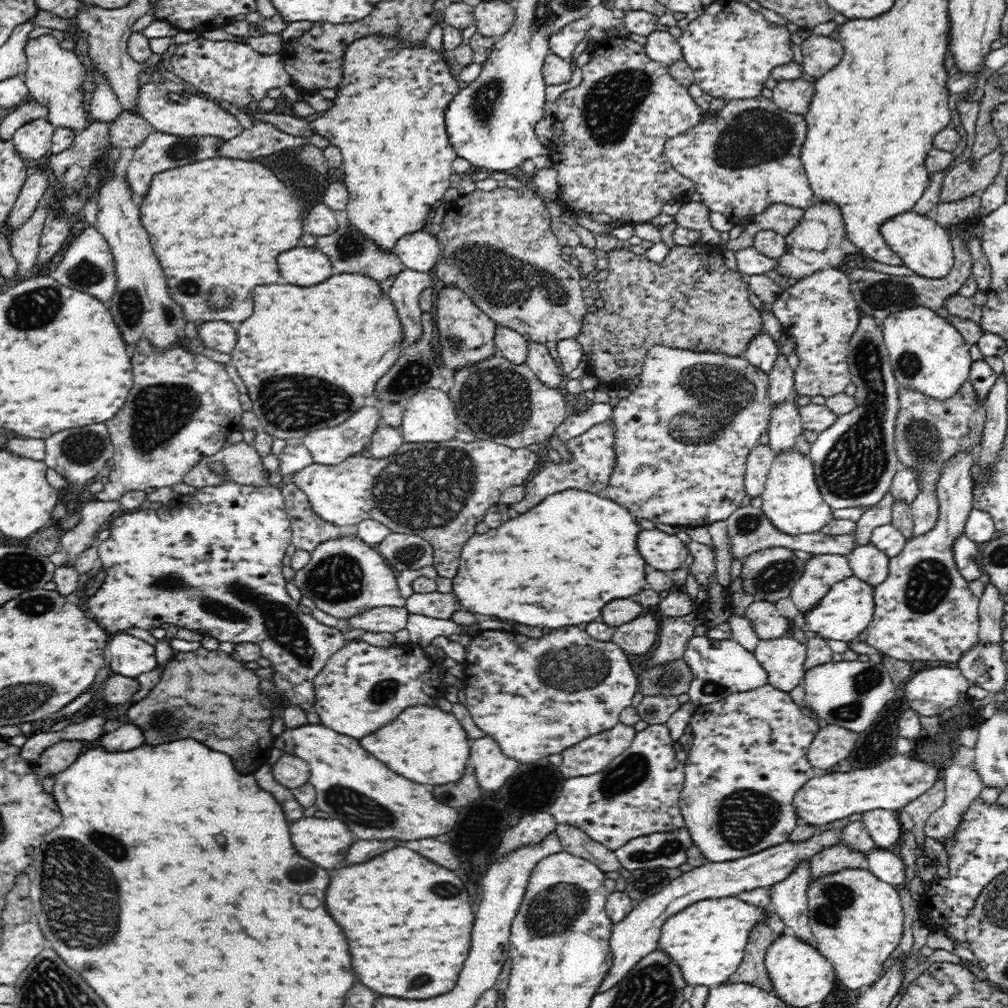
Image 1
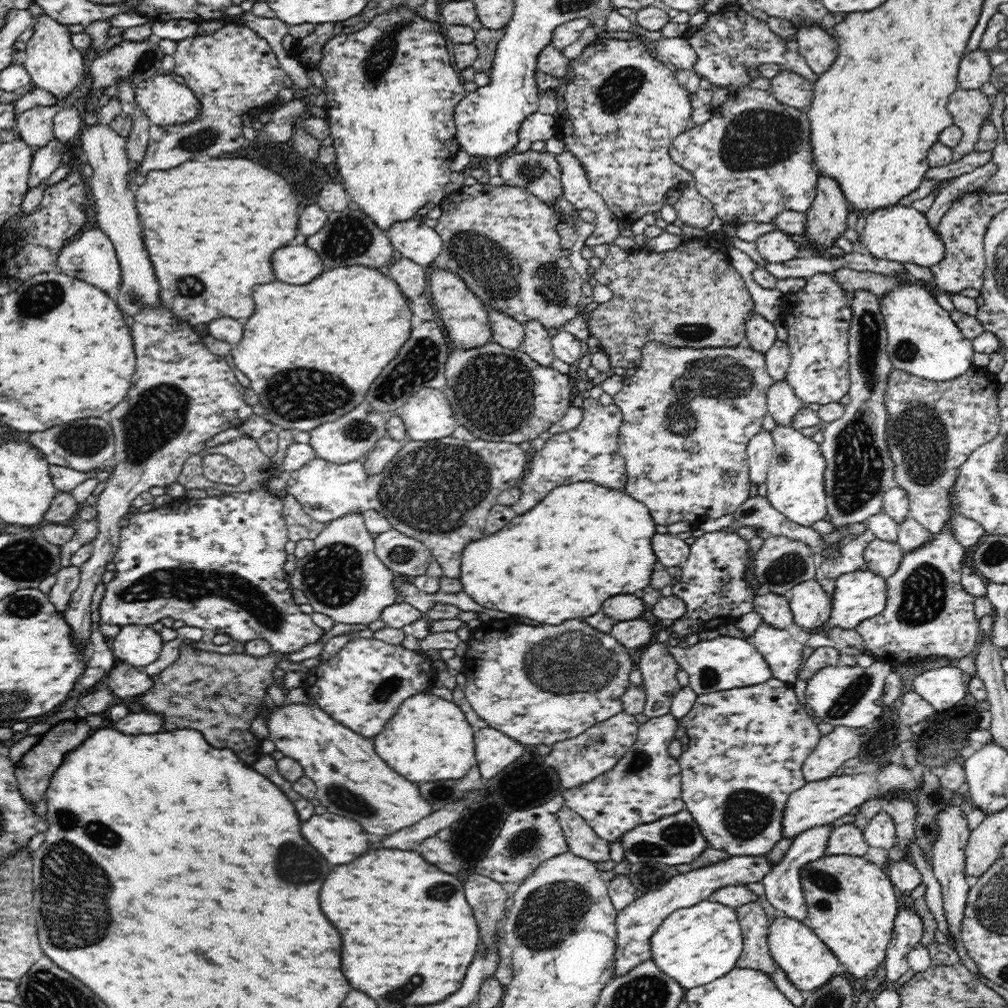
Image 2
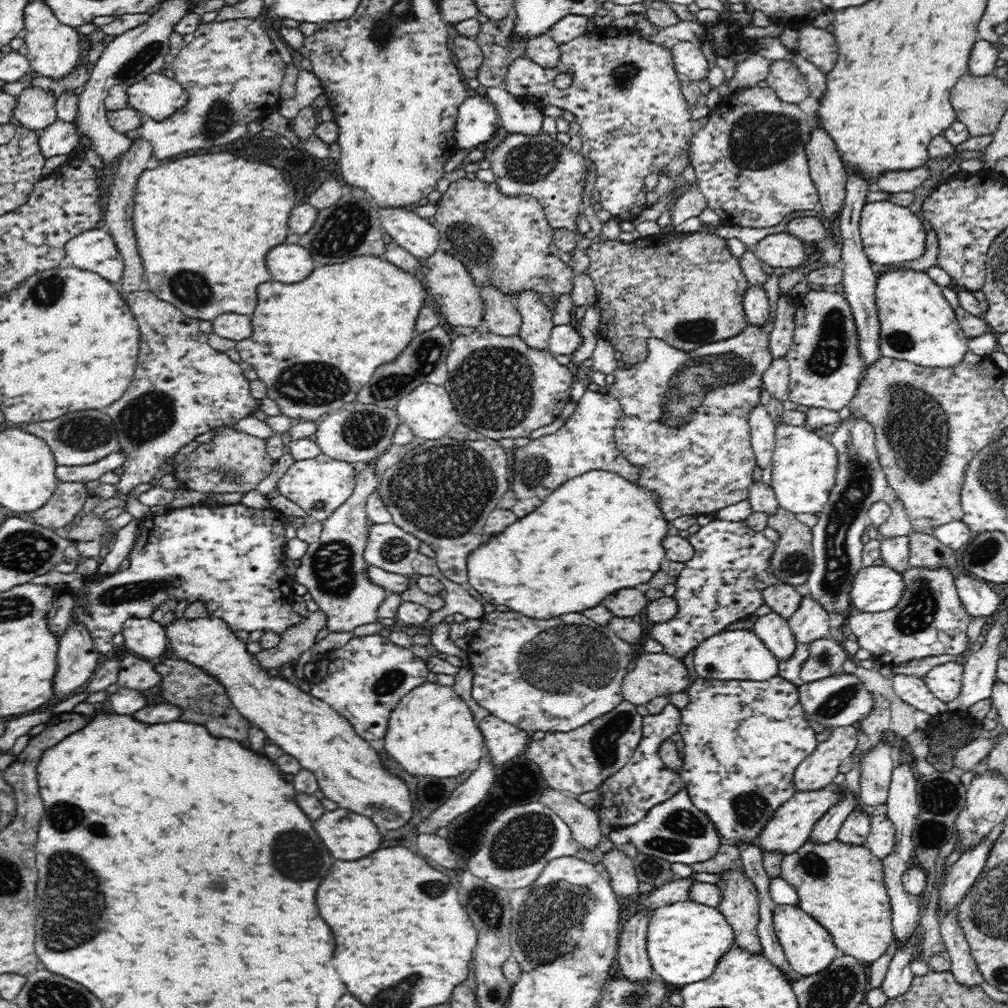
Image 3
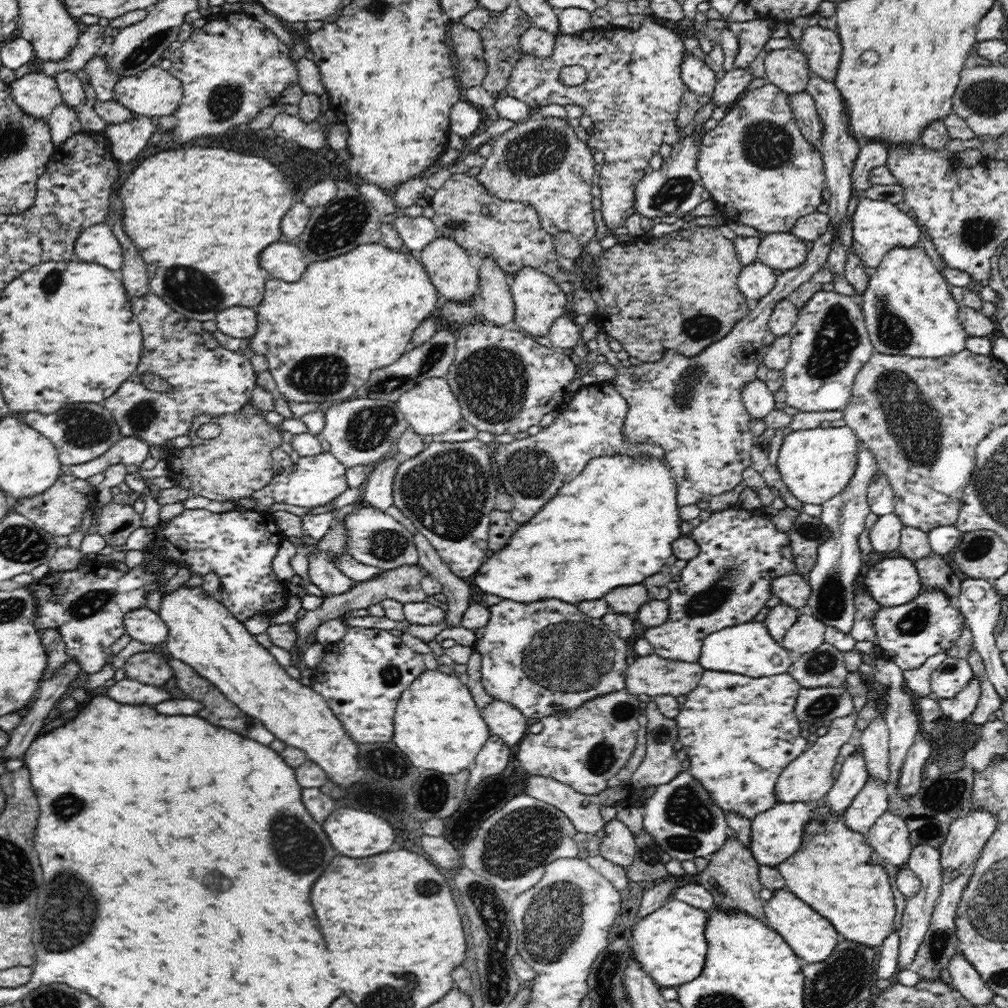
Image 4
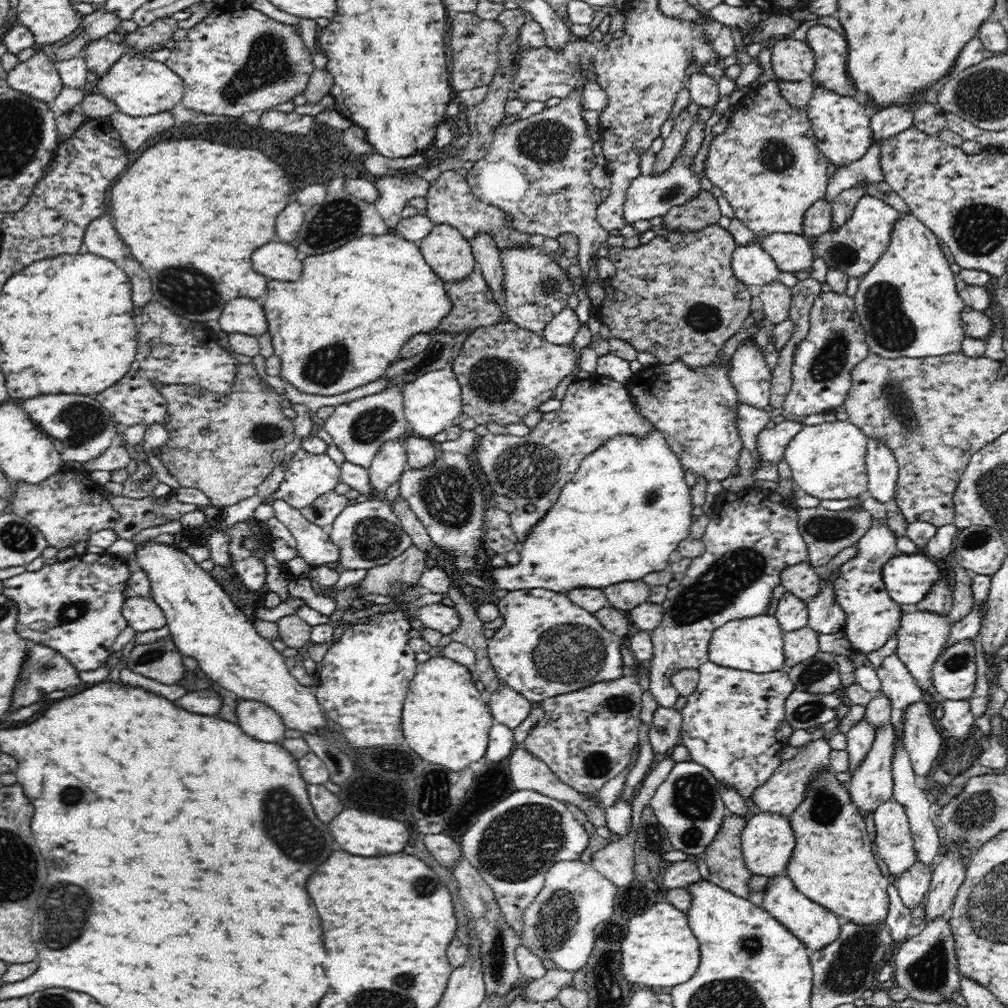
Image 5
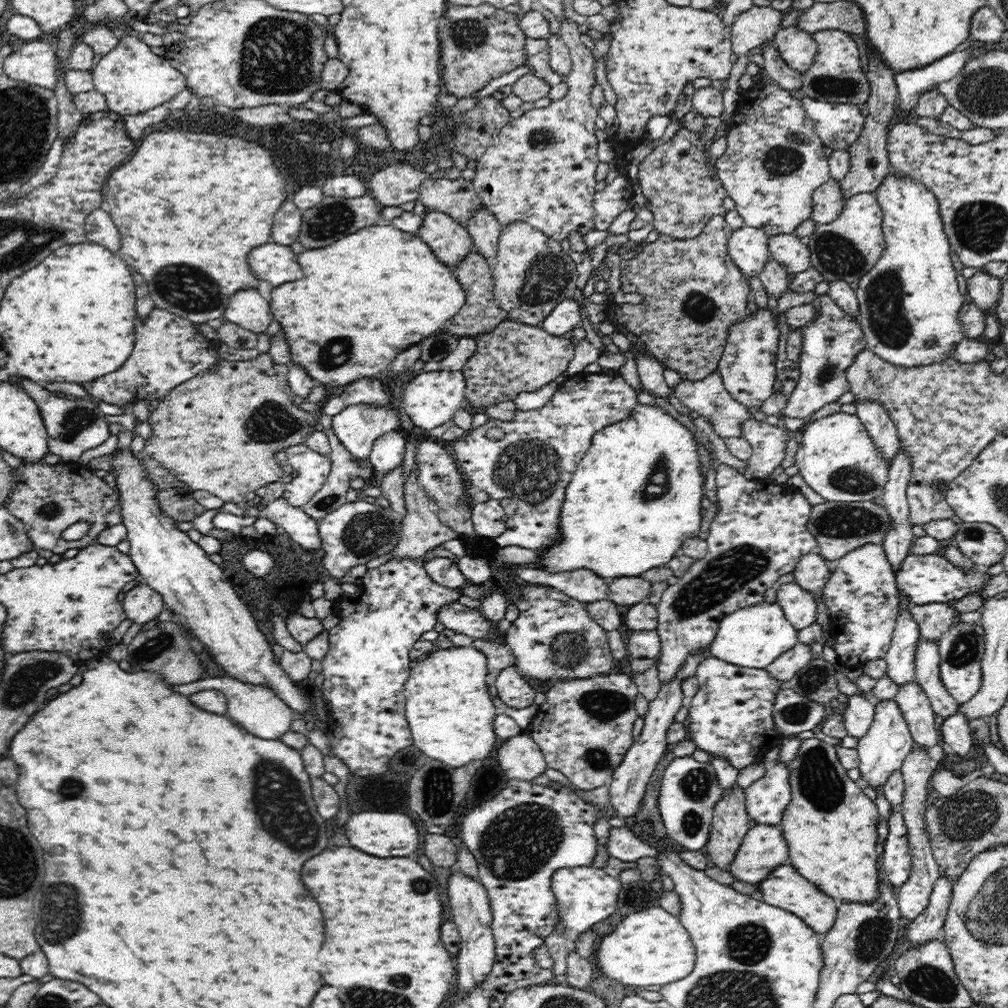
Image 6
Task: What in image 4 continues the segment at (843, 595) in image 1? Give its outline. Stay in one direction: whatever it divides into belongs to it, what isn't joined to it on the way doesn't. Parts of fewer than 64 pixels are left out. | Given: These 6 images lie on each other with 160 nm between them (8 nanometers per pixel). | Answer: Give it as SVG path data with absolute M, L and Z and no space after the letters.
M906 558L876 559L872 567L865 568L860 582L865 587L865 592L868 592L868 597L872 597L872 600L882 607L910 602L912 598L916 598L916 594L920 593L922 588L914 563Z

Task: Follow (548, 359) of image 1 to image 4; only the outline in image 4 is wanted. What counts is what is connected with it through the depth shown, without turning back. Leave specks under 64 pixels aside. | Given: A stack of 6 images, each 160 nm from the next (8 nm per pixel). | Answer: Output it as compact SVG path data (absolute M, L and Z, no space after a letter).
M532 267L520 269L513 278L510 278L511 293L515 304L515 322L520 324L520 328L525 334L532 337L548 336L551 324L566 314L569 299L566 299L564 292L554 282L552 277L541 273Z

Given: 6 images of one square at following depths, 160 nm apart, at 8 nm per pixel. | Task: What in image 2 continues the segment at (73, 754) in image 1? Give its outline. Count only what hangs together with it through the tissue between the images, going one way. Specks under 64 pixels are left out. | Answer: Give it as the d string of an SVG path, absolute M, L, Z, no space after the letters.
M70 719L60 722L50 730L40 736L40 740L26 753L26 756L17 762L16 776L20 781L20 792L31 804L36 804L50 786L51 778L56 769L64 762L64 756L84 744L84 741L92 734L90 727L86 725L84 719Z

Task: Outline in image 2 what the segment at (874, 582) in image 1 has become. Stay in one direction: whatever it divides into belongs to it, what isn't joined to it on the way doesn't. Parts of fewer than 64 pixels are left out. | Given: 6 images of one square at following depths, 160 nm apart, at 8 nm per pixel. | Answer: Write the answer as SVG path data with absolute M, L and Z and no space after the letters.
M875 539L863 553L864 570L868 570L885 580L896 573L904 551L896 544Z

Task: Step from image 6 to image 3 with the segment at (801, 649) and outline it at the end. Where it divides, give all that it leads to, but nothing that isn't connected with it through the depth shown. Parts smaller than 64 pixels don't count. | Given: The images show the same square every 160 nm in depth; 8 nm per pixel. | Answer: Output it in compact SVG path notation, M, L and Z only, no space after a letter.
M806 594L800 598L796 612L789 616L787 621L797 643L810 644L830 636L830 614L811 594Z

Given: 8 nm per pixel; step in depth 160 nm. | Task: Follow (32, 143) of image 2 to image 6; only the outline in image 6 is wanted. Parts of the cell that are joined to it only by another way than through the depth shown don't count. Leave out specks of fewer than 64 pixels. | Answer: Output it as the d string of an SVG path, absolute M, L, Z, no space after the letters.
M30 41L4 60L3 70L10 79L54 92L59 76L56 59L54 48L50 44Z

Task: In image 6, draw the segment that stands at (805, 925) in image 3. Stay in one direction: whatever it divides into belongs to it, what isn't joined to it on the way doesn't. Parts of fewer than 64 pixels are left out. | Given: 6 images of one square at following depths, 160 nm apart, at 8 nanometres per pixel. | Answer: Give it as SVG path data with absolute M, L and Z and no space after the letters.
M790 863L778 867L758 885L758 890L763 896L762 902L796 915L812 929L812 932L818 933L818 936L825 935L835 923L838 904L832 897L820 892L820 889L816 889L810 881L800 876Z

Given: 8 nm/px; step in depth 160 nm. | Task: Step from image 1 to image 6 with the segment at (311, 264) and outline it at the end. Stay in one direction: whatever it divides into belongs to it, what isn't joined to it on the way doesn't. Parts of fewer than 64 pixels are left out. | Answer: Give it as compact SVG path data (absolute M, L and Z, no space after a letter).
M274 242L258 246L250 252L248 262L258 280L268 280L274 287L304 278L298 254L290 246Z

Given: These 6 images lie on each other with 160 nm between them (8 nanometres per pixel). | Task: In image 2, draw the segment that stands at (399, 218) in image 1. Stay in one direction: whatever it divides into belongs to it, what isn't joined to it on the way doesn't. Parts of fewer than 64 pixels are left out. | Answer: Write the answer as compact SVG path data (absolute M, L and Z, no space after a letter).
M408 7L376 15L364 30L332 38L324 46L319 72L327 84L325 118L328 134L336 147L342 184L360 211L387 232L397 222L414 218L426 204L440 204L448 196L444 188L450 182L452 159L459 151L454 110L469 94L450 64L444 27L422 19Z

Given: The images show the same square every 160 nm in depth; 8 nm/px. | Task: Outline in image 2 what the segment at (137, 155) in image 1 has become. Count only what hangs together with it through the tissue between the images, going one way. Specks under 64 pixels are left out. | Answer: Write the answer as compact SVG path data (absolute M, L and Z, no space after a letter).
M224 20L224 24L224 28L212 36L198 36L198 38L188 38L177 42L176 51L172 55L176 61L172 75L184 78L188 88L192 89L196 97L200 99L202 111L200 118L194 124L186 123L169 127L150 126L144 158L140 158L139 166L134 169L134 172L137 172L141 178L150 174L150 170L176 168L178 164L182 164L186 160L204 162L208 158L218 158L222 154L228 154L230 150L238 150L244 142L239 115L243 112L249 116L261 114L272 102L277 101L278 92L285 88L286 74L278 62L274 49L270 48L268 42L250 28L235 21Z

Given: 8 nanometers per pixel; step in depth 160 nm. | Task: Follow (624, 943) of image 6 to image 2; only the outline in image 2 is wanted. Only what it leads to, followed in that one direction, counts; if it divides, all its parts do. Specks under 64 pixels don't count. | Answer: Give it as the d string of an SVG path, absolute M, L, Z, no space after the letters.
M705 900L697 905L678 909L669 914L652 935L650 944L652 959L656 966L678 981L684 990L692 990L723 977L737 966L737 960L743 951L743 932L739 923L739 915L734 907Z

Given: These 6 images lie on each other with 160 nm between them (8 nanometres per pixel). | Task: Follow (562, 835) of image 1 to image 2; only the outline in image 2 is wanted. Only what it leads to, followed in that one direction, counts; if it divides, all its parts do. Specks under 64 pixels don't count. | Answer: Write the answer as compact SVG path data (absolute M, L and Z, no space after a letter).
M566 807L555 815L566 837L568 851L593 863L610 860L609 842L600 838L580 815Z

